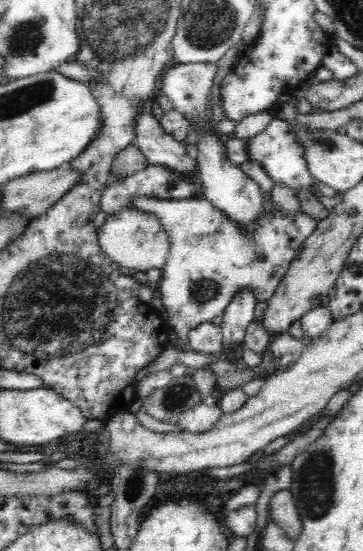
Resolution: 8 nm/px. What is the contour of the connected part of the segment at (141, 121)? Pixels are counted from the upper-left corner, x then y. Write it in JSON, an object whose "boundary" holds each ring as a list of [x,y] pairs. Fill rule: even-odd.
{"boundary":[[[152,99],[139,105],[135,119],[135,141],[141,153],[147,158],[148,165],[162,165],[179,175],[199,175],[197,162],[186,154],[183,143],[168,134],[160,120],[152,114]]]}

